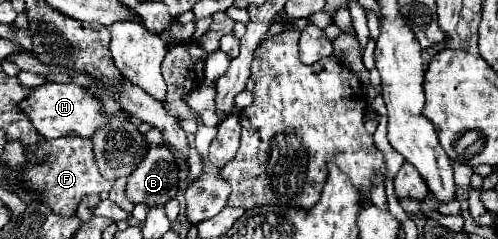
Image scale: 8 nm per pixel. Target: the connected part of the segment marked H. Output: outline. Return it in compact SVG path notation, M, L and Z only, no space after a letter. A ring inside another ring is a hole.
M47 82L39 88L35 88L25 102L21 102L21 110L31 118L33 126L41 136L47 140L53 138L63 138L69 134L77 134L81 138L91 138L99 128L103 128L111 116L105 114L101 102L97 100L95 94L89 90L77 86L77 84L53 84Z

